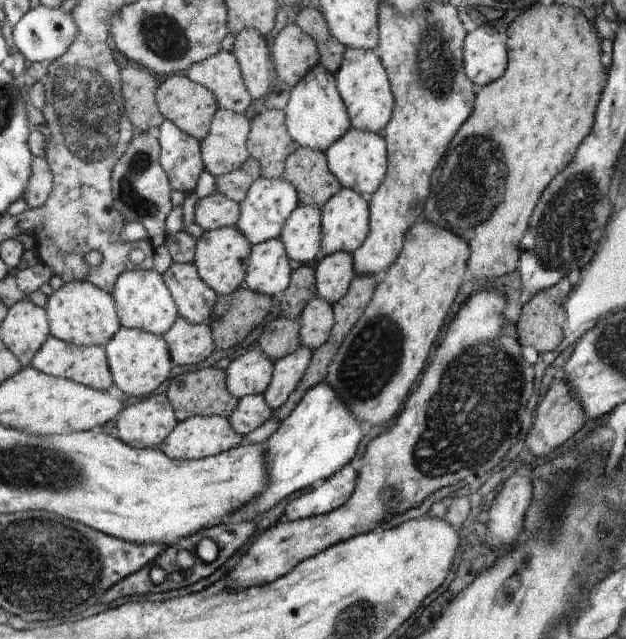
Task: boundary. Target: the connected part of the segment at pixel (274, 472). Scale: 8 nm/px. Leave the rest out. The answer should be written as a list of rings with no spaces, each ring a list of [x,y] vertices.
[[[325,381],[310,388],[296,408],[279,424],[277,430],[264,442],[265,464],[268,464],[270,472],[266,492],[262,492],[262,496],[250,504],[244,504],[230,519],[250,519],[264,514],[292,492],[329,479],[356,456],[360,440],[368,430],[366,424],[354,418],[350,408],[342,404],[342,400],[334,394],[334,388],[330,388],[330,384]]]

